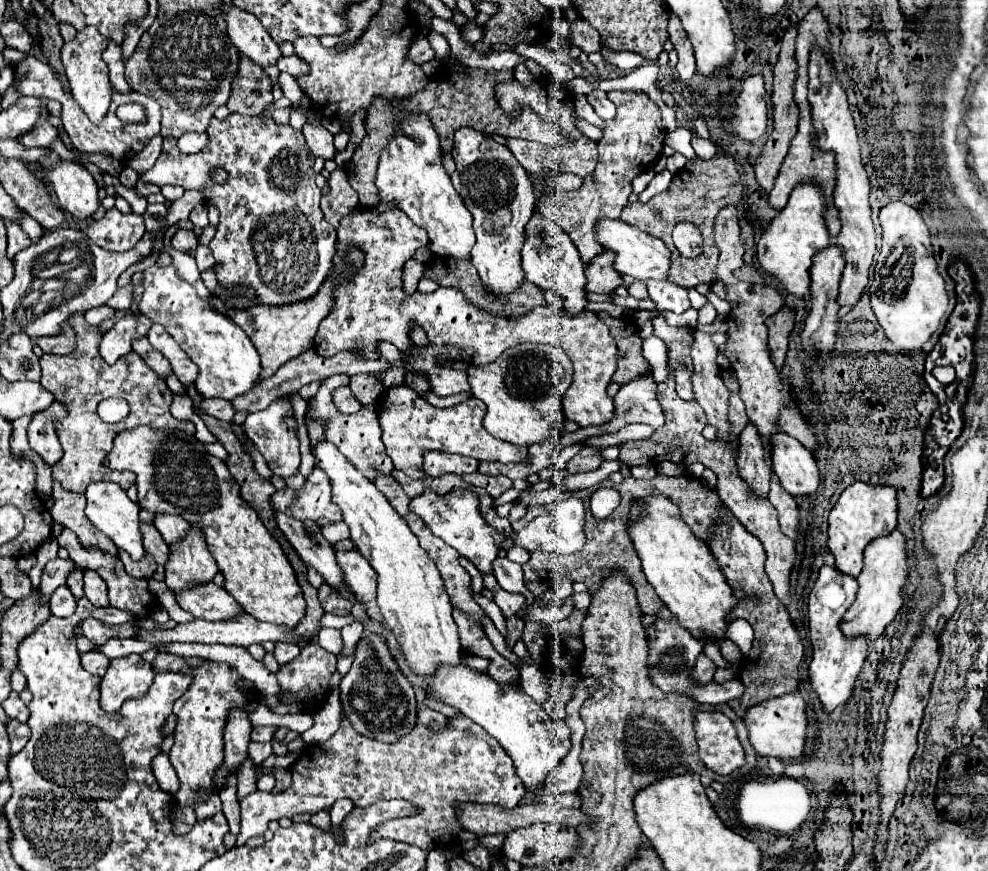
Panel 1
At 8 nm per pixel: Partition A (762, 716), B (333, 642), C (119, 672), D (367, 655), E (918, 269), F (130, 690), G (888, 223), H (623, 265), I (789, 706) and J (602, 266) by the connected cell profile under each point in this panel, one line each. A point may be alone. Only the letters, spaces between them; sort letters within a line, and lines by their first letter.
A I
B
C F
D
E G
H
J

